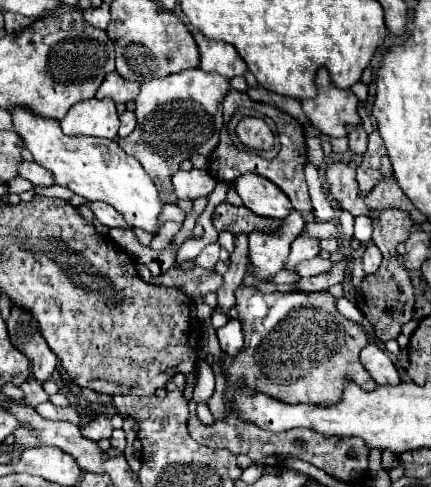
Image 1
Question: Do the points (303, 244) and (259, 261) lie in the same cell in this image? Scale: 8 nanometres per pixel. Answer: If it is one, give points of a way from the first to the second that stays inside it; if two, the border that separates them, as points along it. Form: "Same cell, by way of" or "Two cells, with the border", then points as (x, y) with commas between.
Two cells, with the border (285, 268), (285, 262), (287, 261), (289, 254), (291, 253), (291, 244), (294, 242), (294, 239), (303, 231)

